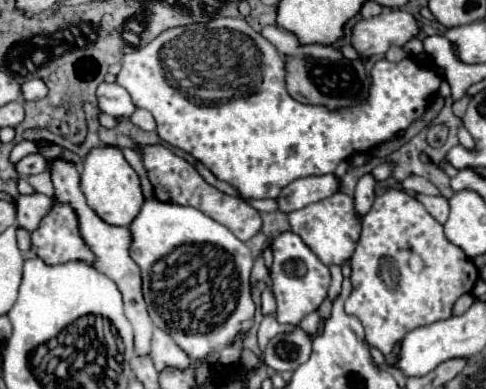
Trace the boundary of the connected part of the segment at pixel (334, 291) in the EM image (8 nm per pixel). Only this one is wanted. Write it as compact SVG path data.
M330 264L330 274L332 274L332 282L330 282L330 290L328 290L328 298L334 300L340 292L340 284L342 284L342 272L340 272L340 266L336 264Z

